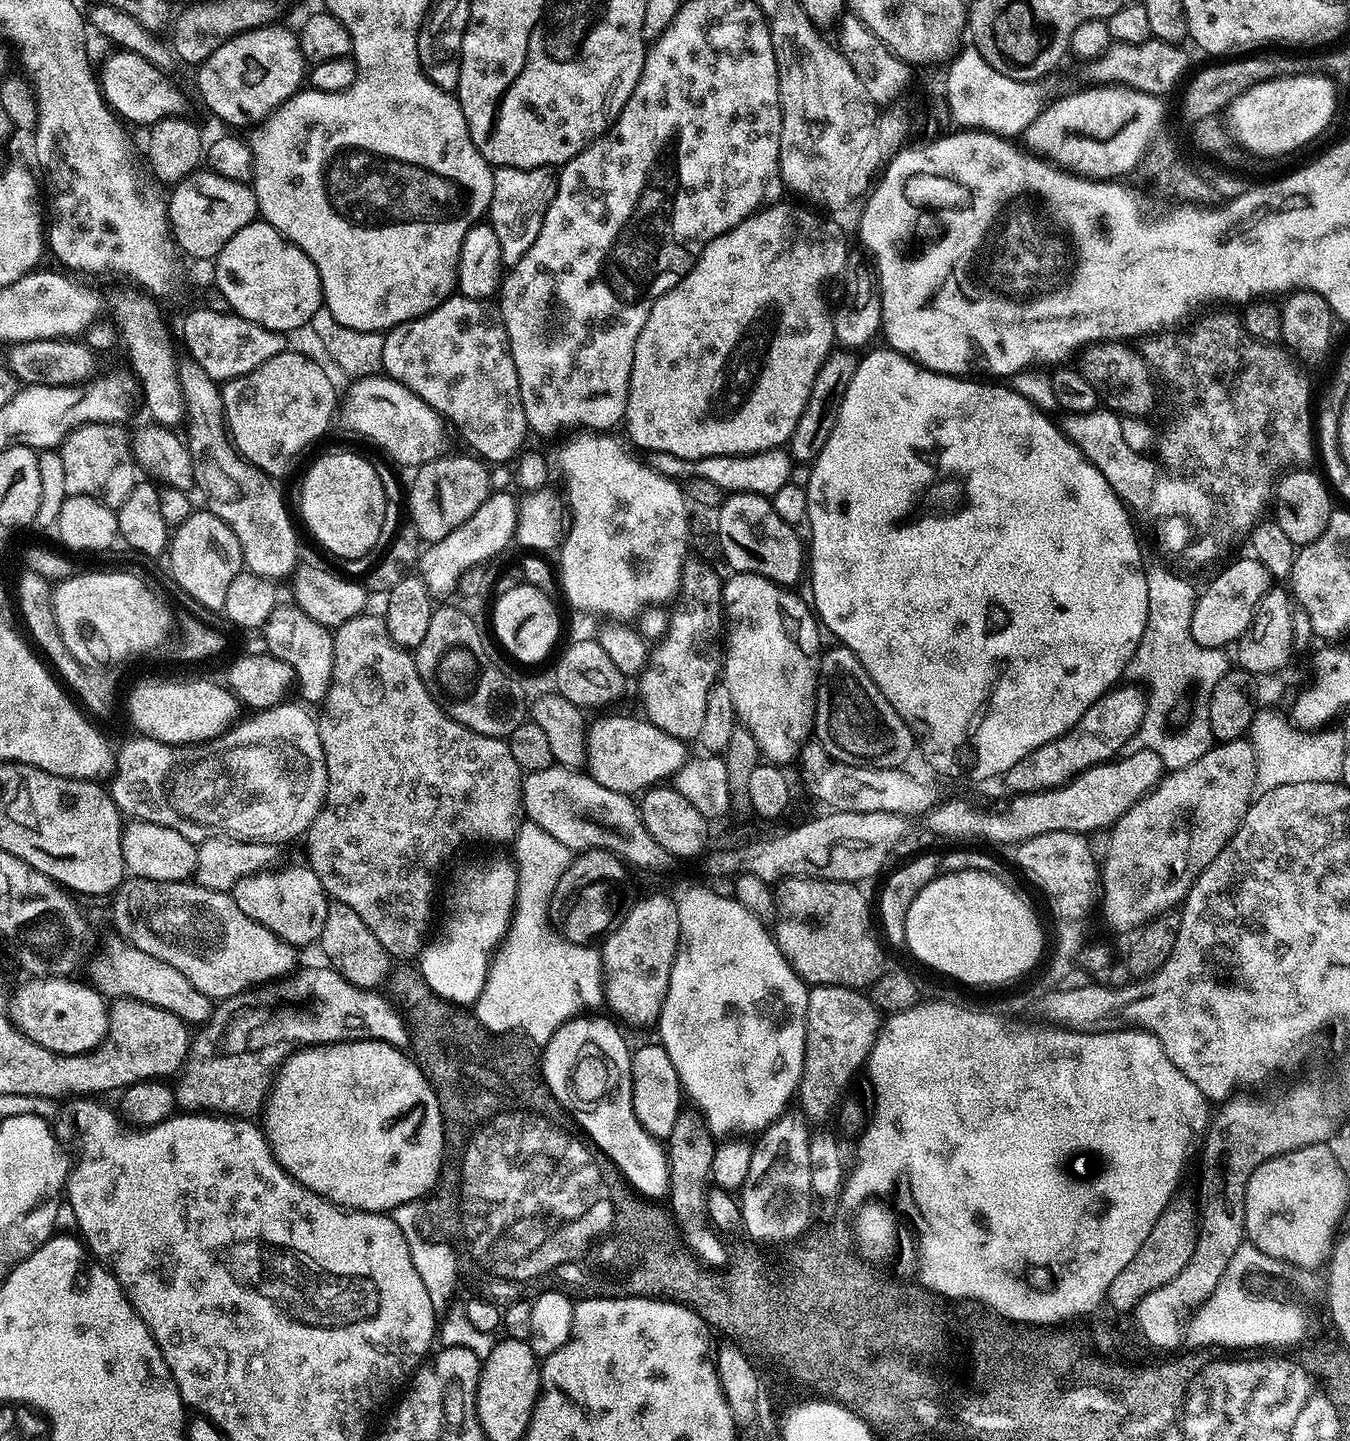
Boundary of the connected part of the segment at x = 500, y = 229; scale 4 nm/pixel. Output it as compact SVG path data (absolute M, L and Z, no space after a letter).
M497 168L492 173L492 197L486 213L487 223L498 234L500 262L505 269L522 262L522 254L534 246L542 218L556 193L557 173L550 168Z

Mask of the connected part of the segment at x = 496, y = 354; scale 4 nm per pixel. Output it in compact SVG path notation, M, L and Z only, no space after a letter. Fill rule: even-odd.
M453 294L448 299L442 301L434 310L430 310L425 316L419 316L413 320L402 322L398 326L388 329L384 333L384 345L382 346L382 362L384 363L383 371L392 379L398 381L402 386L406 386L414 394L426 402L438 415L444 417L445 421L469 444L471 451L475 453L479 459L487 462L489 465L504 464L512 455L515 457L521 451L520 447L524 444L524 439L530 436L530 429L526 422L526 410L522 410L522 394L518 386L518 370L514 370L514 358L510 354L510 346L508 345L508 335L506 334L506 326L504 319L500 317L499 311L495 307L491 308L488 300L475 300L474 298L466 298L459 294Z

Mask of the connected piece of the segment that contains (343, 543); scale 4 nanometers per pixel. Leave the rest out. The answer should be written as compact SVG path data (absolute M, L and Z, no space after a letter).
M332 452L329 456L320 456L308 468L304 476L304 485L300 488L300 512L308 516L304 520L312 536L324 548L332 548L341 561L353 560L376 547L378 534L382 534L382 522L386 522L386 490L378 479L372 460L359 456L356 452Z

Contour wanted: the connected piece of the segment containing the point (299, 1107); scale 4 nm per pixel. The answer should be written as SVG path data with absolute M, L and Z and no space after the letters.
M347 1040L341 1044L306 1046L289 1055L274 1077L272 1091L262 1109L264 1137L272 1148L274 1158L302 1186L314 1190L314 1194L325 1196L331 1204L350 1208L358 1212L388 1214L393 1209L411 1205L411 1200L425 1197L435 1188L444 1161L444 1119L438 1106L438 1098L425 1078L424 1071L407 1051L390 1046L381 1040Z

